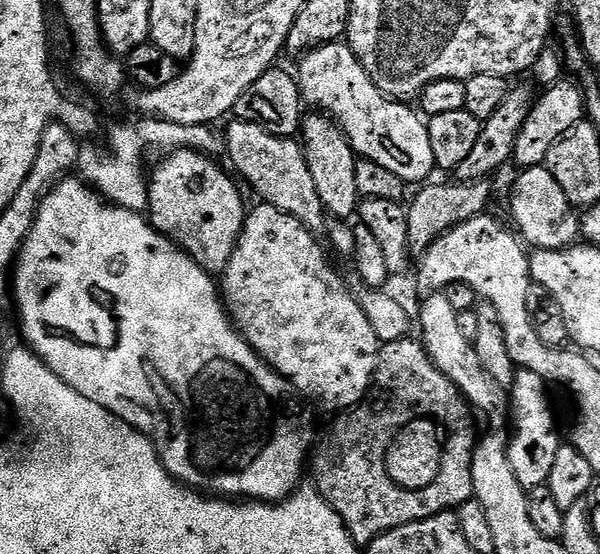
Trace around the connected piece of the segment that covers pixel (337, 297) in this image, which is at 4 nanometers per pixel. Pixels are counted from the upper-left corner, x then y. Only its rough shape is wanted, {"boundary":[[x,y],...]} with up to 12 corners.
{"boundary":[[267,203],[222,274],[236,332],[354,409],[382,342],[321,238]]}

